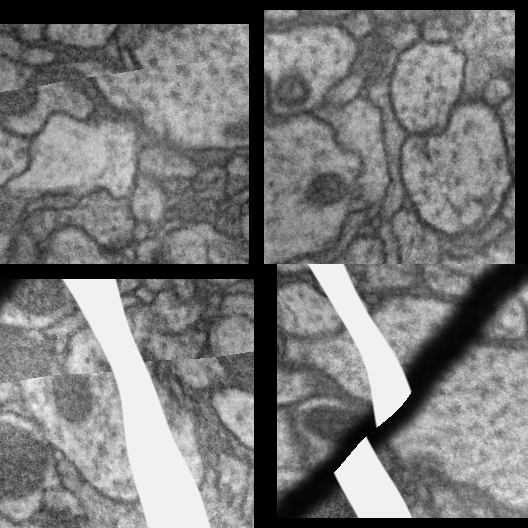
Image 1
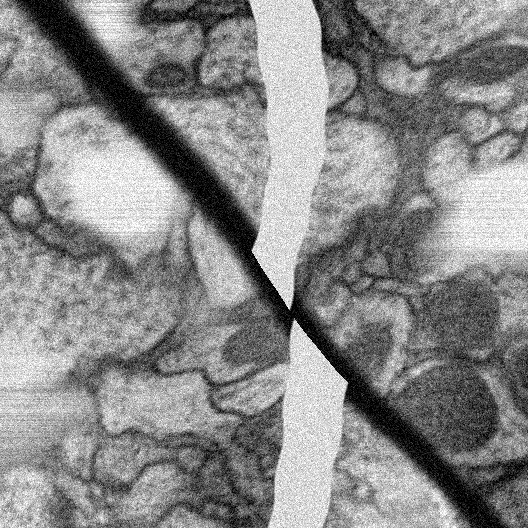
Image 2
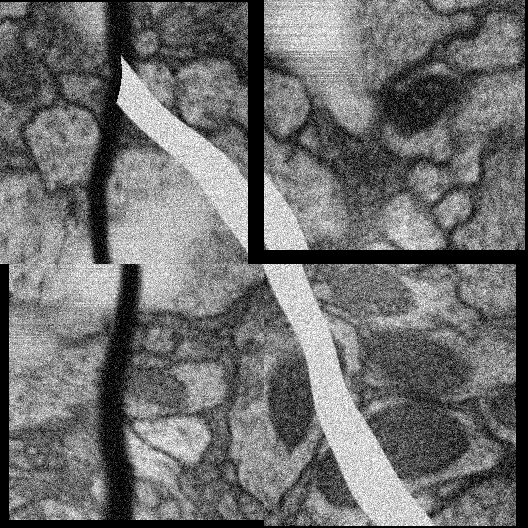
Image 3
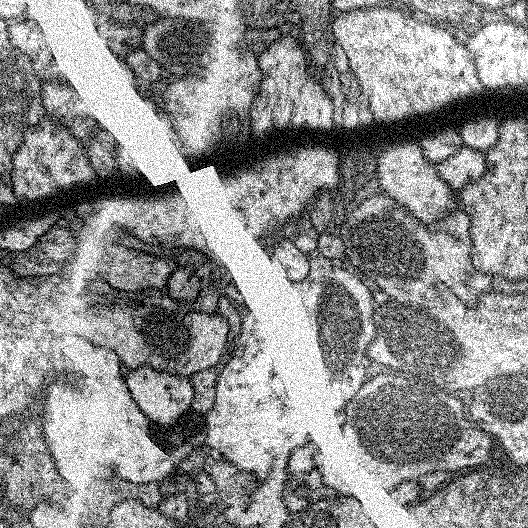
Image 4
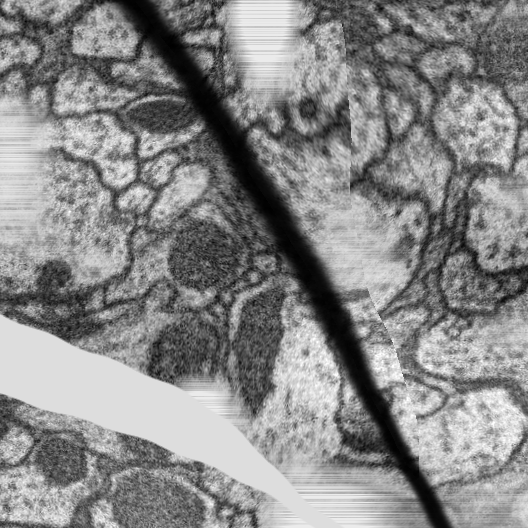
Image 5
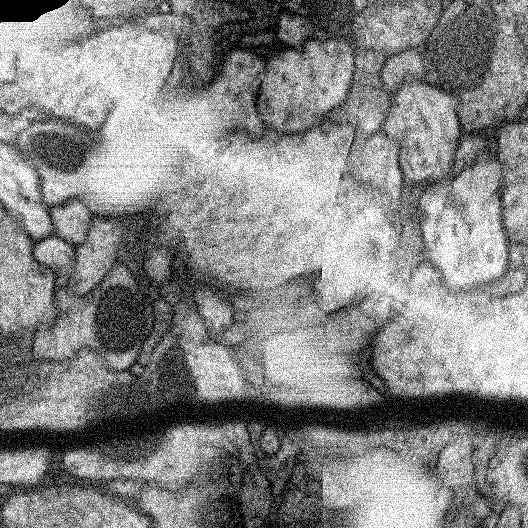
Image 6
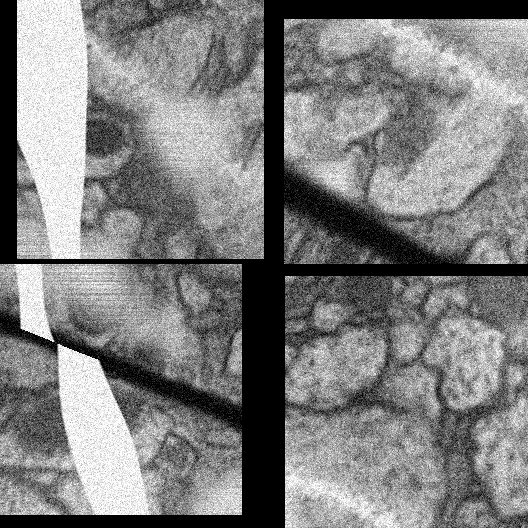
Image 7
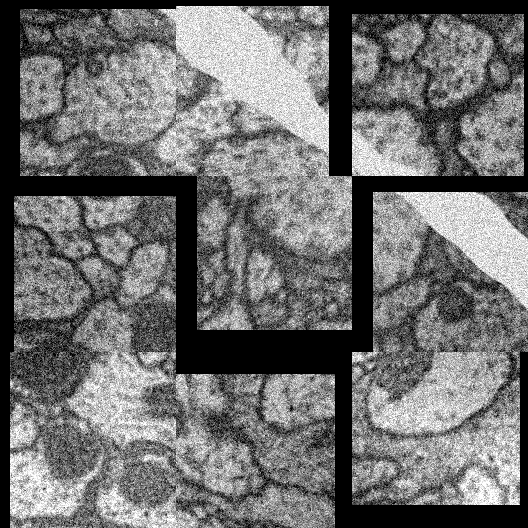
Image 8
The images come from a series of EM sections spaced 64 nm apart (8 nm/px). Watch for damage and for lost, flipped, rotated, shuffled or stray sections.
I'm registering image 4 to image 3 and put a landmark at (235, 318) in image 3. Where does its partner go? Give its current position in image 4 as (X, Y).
(273, 250)

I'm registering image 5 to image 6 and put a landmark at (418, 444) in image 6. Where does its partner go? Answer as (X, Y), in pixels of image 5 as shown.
(483, 496)

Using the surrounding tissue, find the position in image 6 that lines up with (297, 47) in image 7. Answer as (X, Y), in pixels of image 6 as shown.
(288, 297)

